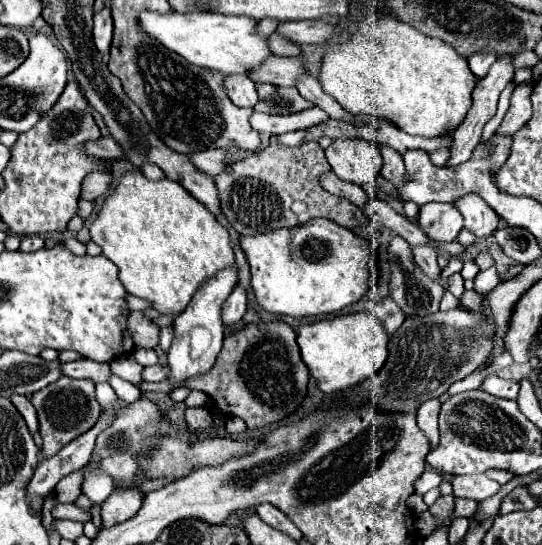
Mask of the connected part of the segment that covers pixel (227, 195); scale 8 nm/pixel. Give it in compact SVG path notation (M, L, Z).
M272 137L266 149L230 163L220 177L214 177L214 183L220 197L220 209L240 235L258 235L282 227L296 227L316 217L326 217L346 229L368 225L370 219L362 209L322 189L320 175L328 171L330 165L324 157L324 149L316 141L302 143L298 147L282 147L276 143L276 137Z

